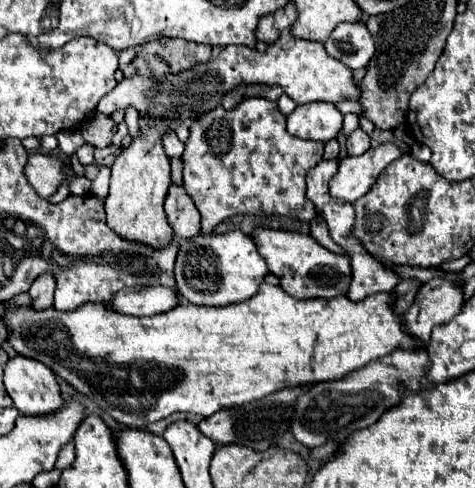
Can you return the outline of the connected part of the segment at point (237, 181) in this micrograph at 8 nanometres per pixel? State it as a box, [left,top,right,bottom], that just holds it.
[183,98,323,234]

